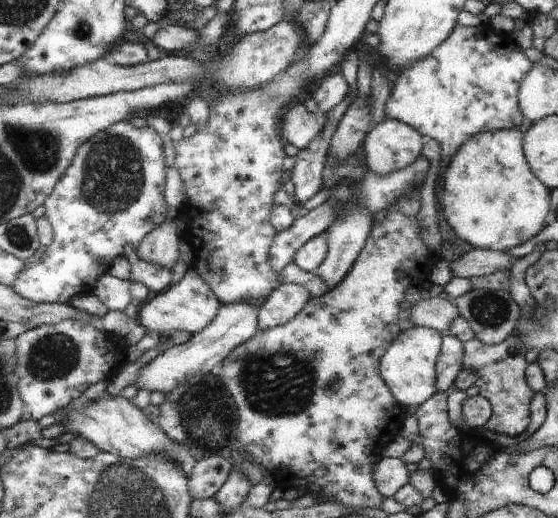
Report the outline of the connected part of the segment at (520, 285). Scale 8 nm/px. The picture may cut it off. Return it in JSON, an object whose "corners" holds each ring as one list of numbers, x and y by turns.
{"corners":[[533,251,530,255,518,258,510,270,510,292,519,303,524,315,534,315,534,305,537,301,532,295,526,281,526,272,542,257,542,253]]}

